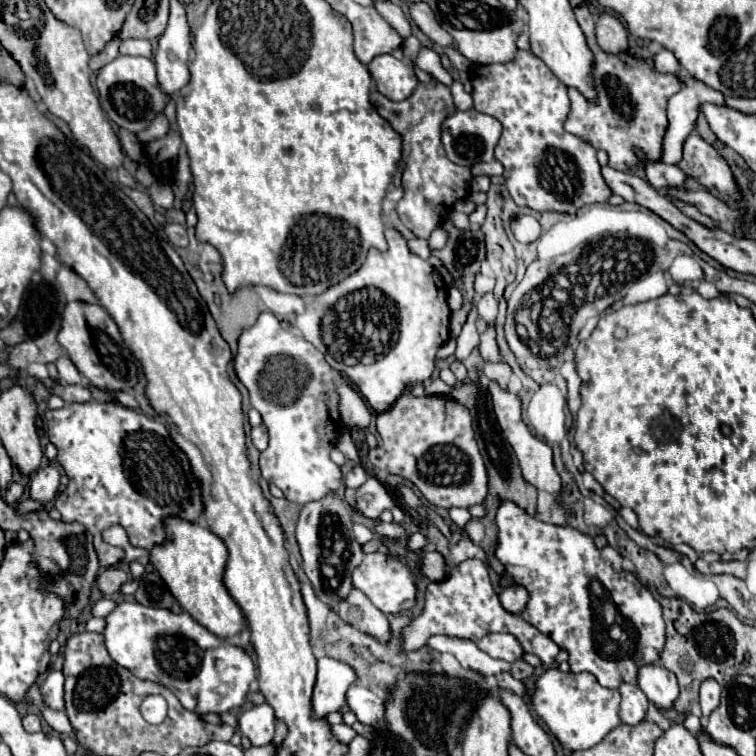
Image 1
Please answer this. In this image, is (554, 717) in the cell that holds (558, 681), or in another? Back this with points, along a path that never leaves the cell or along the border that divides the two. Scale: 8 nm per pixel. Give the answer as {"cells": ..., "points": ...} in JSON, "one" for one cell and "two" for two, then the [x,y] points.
{"cells":"one","points":[[555,699]]}

